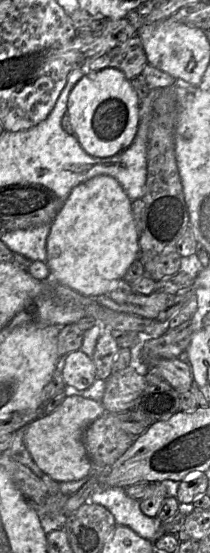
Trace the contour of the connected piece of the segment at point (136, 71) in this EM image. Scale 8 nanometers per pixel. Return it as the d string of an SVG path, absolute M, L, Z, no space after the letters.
M135 35L113 49L89 58L79 68L83 69L85 75L86 72L112 67L122 71L128 80L132 80L141 75L147 63L142 41Z

